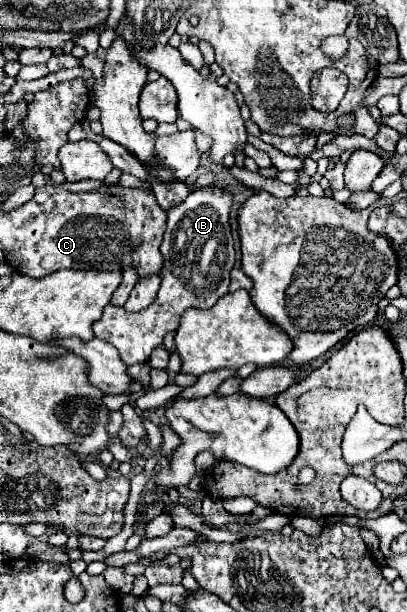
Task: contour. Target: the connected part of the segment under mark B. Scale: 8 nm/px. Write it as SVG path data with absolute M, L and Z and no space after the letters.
M204 187L190 193L182 205L166 209L168 221L160 247L164 267L160 271L162 283L158 297L140 313L108 303L102 317L92 327L98 339L112 343L120 351L124 365L146 363L150 353L162 345L164 335L178 329L178 321L186 309L210 309L224 293L228 293L230 271L234 267L234 239L228 223L230 205L232 197L228 193L218 187Z

